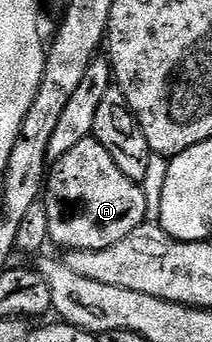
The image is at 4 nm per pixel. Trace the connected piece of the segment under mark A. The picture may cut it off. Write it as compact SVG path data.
M96 138L81 140L81 144L59 158L46 175L48 239L63 246L64 251L100 250L125 240L125 236L148 221L149 194L143 189L140 183L129 180L129 176L113 164L109 152L101 148Z

